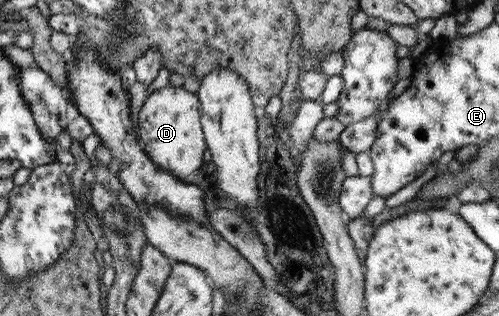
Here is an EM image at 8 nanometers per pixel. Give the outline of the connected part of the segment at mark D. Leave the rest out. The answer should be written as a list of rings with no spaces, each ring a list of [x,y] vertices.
[[[170,85],[154,90],[135,114],[137,144],[156,167],[172,173],[172,178],[183,181],[202,163],[205,143],[199,117],[200,102],[195,93],[188,93],[181,86],[174,88]]]

